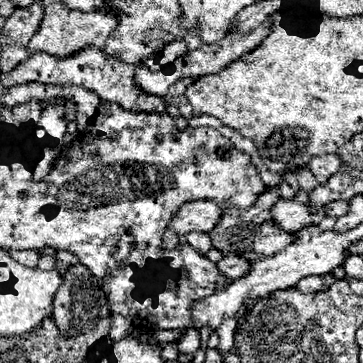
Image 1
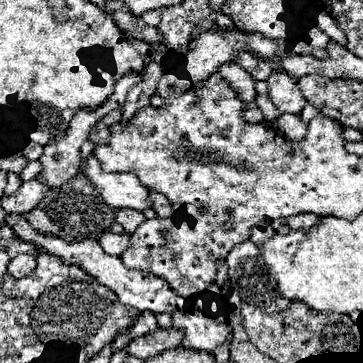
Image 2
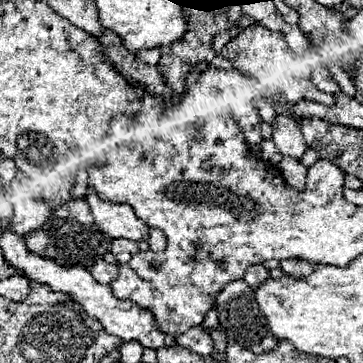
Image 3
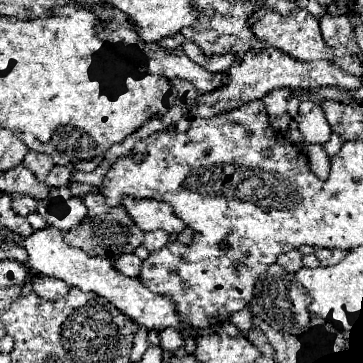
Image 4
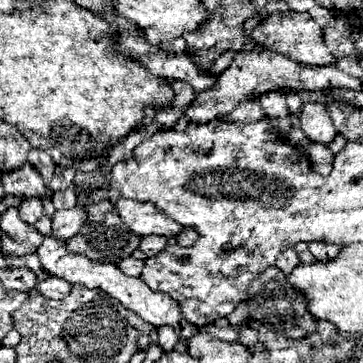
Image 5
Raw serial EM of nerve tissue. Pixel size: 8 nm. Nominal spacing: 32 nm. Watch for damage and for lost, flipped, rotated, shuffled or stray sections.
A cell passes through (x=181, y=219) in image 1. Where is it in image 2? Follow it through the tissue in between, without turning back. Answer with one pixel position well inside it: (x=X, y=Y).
(x=123, y=191)

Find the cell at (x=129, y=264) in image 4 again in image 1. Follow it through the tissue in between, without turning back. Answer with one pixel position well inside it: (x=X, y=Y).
(x=232, y=268)

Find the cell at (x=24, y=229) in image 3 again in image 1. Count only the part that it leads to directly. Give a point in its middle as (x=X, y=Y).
(x=291, y=216)

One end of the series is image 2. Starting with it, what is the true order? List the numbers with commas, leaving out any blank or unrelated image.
2, 3, 5, 4, 1

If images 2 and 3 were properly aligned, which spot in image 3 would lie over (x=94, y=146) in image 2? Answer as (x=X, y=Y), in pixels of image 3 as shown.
(x=92, y=172)

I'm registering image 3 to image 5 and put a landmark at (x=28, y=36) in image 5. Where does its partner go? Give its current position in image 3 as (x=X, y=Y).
(x=6, y=44)

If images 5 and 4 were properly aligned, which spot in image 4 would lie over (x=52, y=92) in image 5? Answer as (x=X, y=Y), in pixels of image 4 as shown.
(x=55, y=96)

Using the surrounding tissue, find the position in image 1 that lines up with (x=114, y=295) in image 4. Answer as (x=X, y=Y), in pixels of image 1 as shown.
(x=250, y=296)

